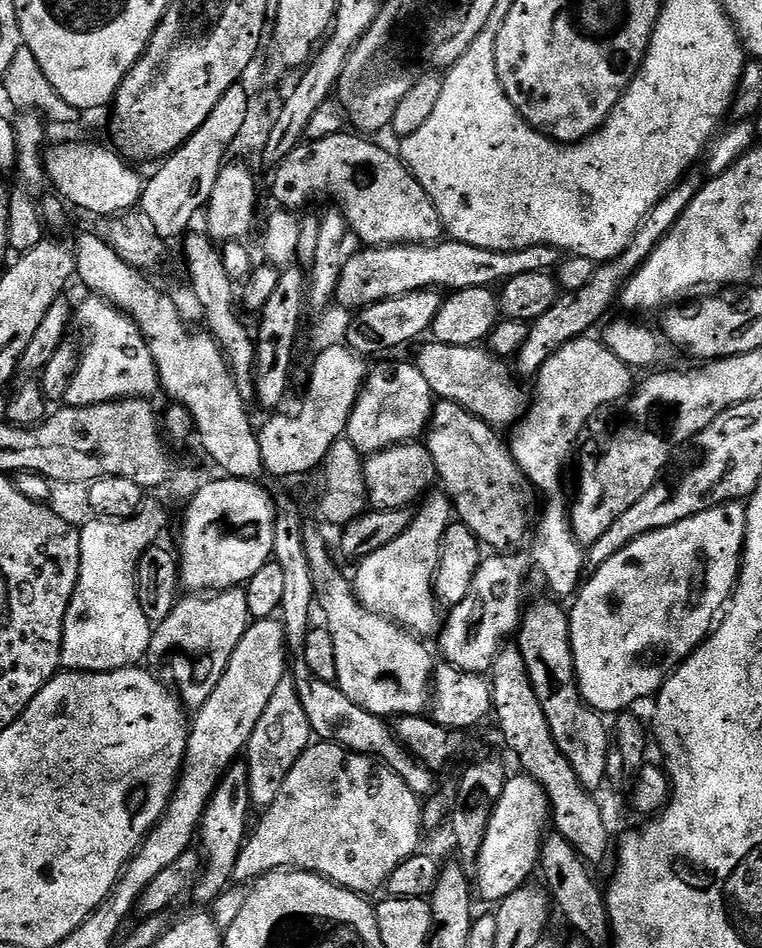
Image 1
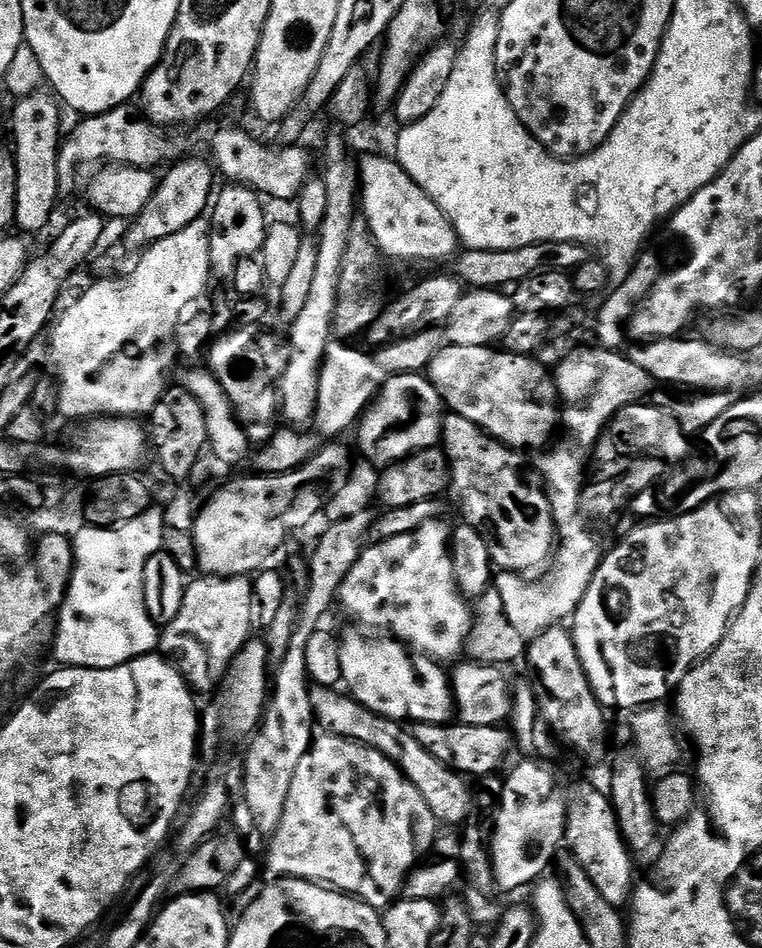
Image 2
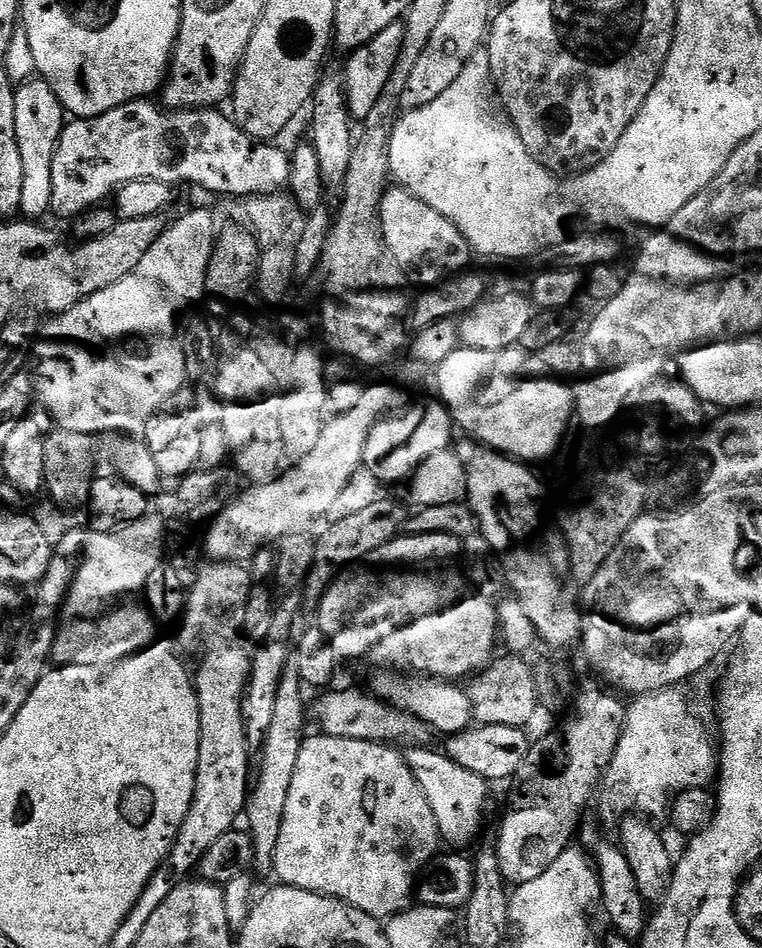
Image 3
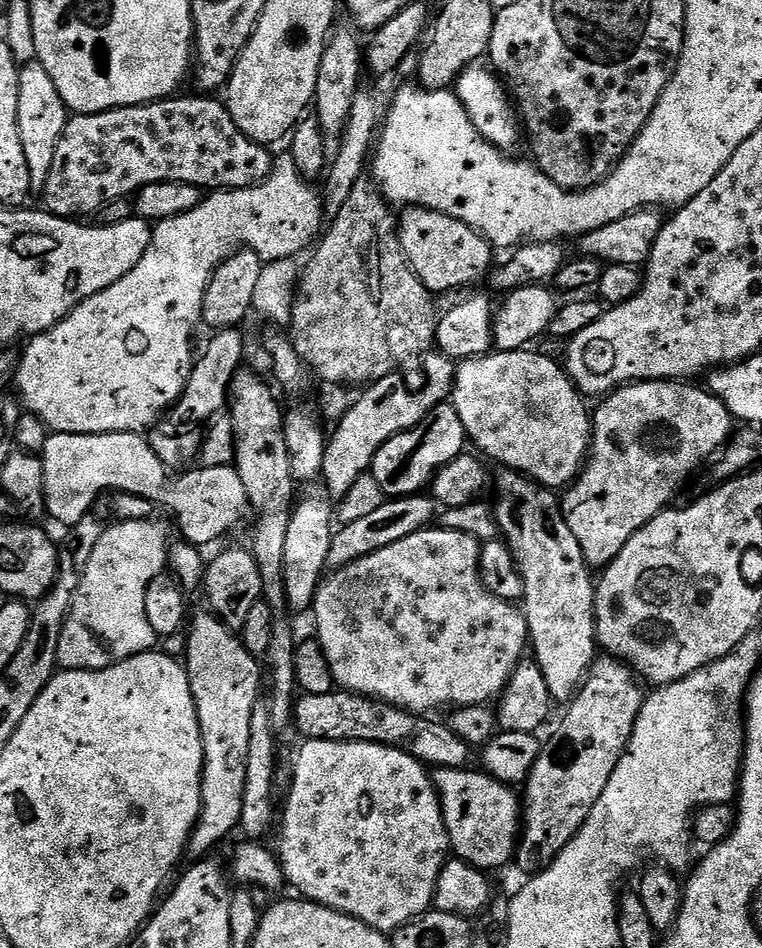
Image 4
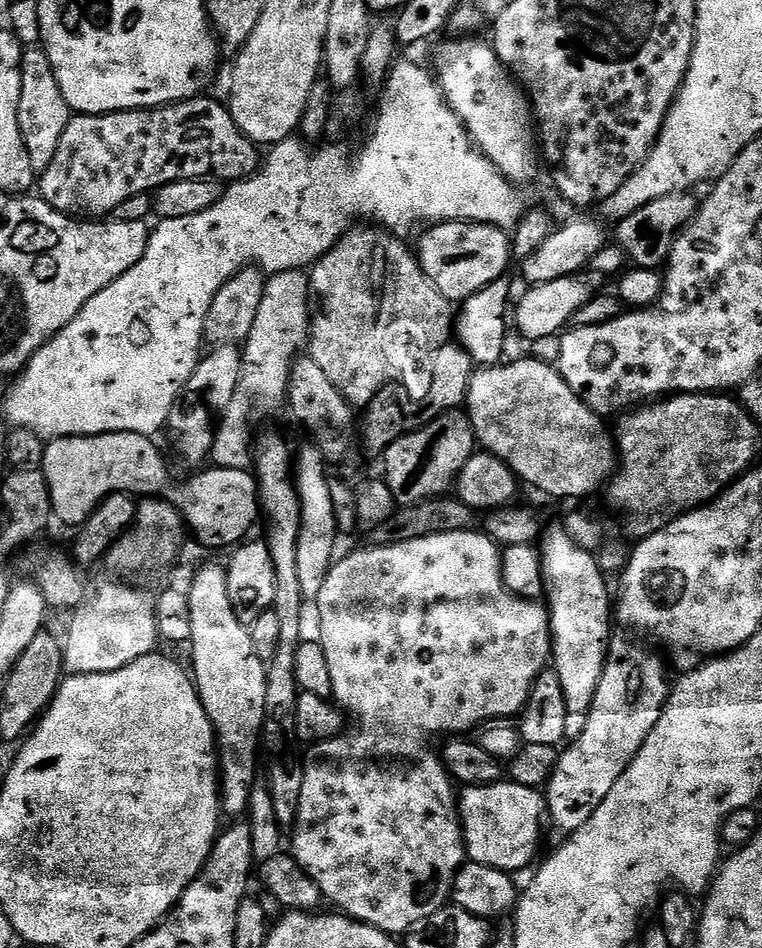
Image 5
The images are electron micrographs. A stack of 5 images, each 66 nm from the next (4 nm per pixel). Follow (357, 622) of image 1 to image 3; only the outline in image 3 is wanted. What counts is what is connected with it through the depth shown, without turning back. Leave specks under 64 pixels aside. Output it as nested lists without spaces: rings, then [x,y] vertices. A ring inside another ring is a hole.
[[[380,670],[375,673],[370,691],[379,700],[385,700],[390,706],[410,713],[414,718],[426,722],[437,733],[444,732],[445,737],[456,732],[464,732],[473,727],[474,717],[468,693],[463,687],[447,680],[435,678],[409,678],[395,670]]]

